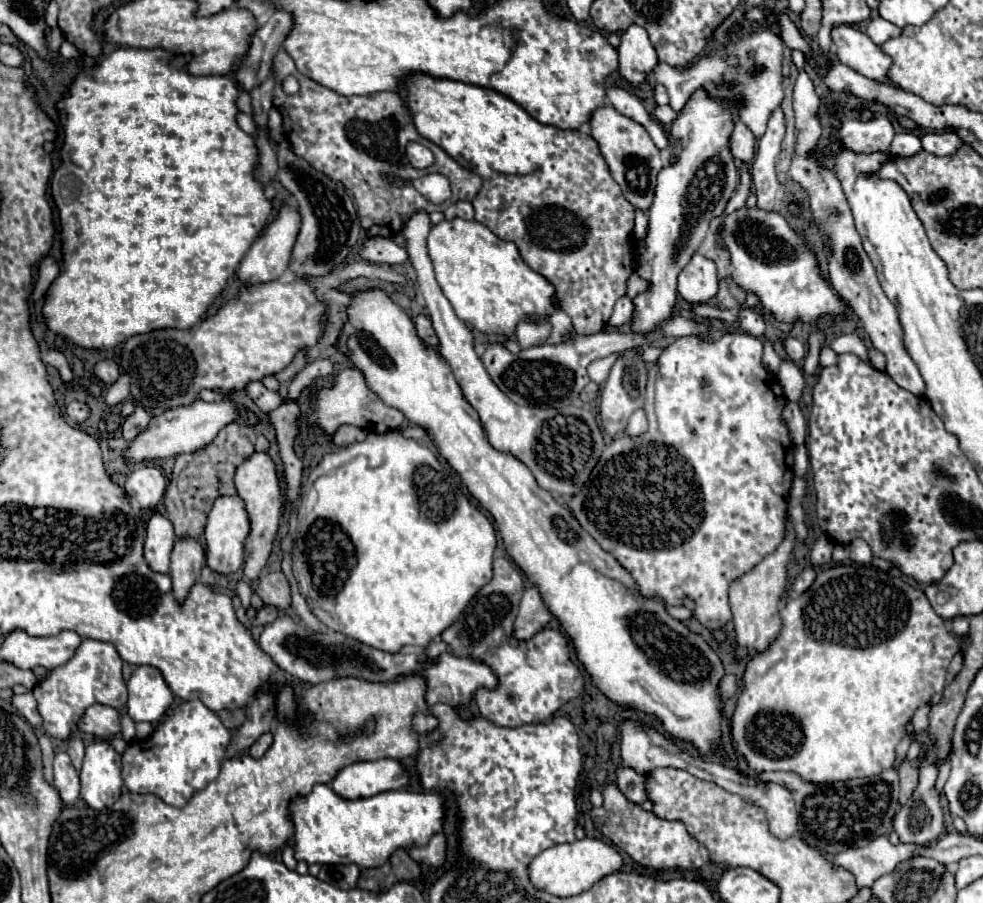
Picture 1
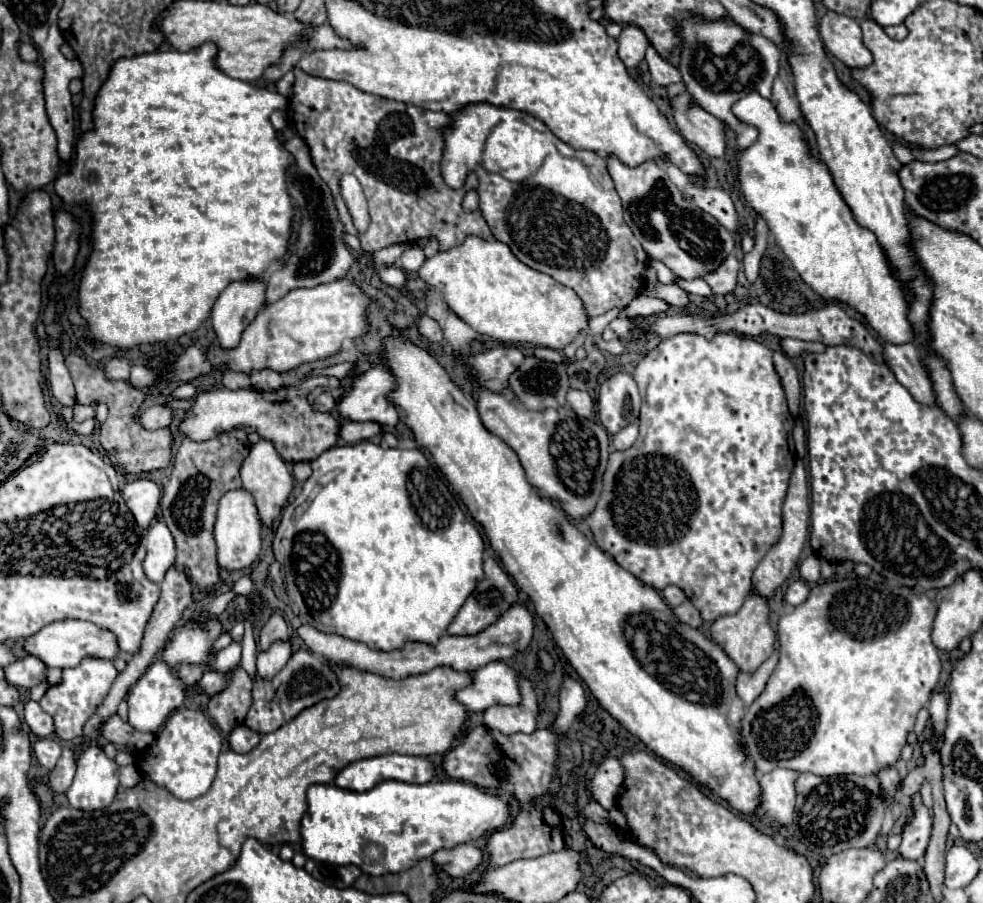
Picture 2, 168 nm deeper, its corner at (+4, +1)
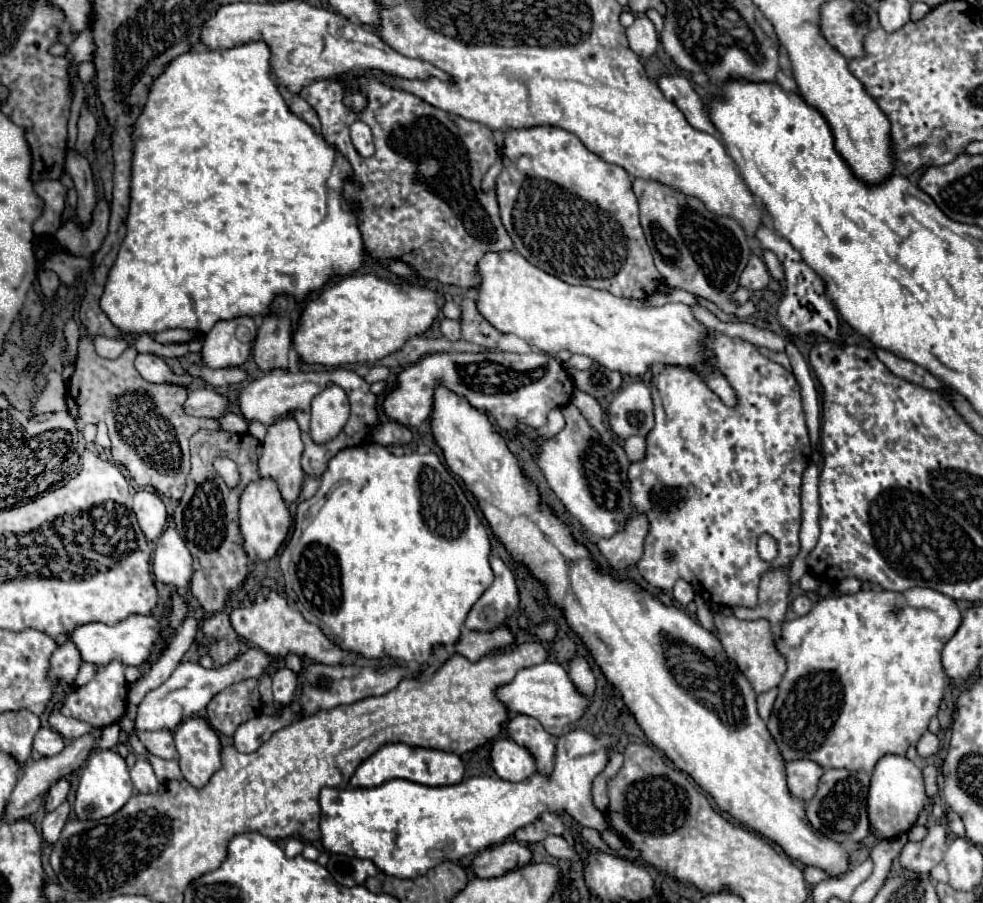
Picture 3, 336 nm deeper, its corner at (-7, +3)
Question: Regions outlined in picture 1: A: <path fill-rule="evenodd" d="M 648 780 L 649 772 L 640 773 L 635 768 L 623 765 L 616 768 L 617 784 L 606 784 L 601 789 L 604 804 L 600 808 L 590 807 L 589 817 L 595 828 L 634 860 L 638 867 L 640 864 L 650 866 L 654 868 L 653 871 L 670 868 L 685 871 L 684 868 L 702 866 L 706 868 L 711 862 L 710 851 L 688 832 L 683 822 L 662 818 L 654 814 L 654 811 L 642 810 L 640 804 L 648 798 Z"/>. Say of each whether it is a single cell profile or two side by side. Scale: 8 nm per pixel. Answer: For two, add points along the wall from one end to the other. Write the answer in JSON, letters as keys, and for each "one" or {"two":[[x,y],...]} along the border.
{"A":{"two":[[617,784],[617,787],[629,799],[639,805]]}}

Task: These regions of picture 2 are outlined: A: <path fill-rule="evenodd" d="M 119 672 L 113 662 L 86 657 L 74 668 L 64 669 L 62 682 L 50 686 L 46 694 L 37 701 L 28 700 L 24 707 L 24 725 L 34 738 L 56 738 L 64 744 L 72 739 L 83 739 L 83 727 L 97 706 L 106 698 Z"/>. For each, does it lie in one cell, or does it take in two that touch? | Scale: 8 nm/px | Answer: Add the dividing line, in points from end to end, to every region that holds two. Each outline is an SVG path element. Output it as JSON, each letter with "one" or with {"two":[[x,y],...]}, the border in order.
{"A":{"two":[[39,703],[39,706],[53,719],[56,737]]}}

